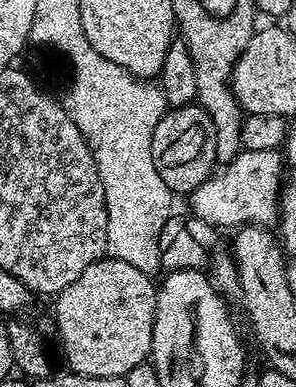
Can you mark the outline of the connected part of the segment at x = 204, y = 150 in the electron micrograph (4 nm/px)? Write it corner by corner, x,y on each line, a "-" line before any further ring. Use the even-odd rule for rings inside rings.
196,103
170,108
161,118
151,135
151,159
155,171
174,195
192,195
215,171
215,123
203,106

